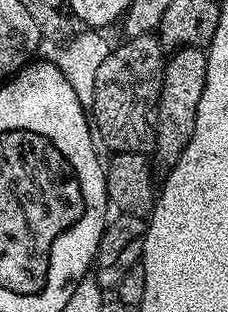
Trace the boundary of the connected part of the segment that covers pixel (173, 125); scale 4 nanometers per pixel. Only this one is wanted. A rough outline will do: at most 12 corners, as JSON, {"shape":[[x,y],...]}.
{"shape":[[167,55],[154,135],[164,168],[179,160],[206,88],[208,55]]}

